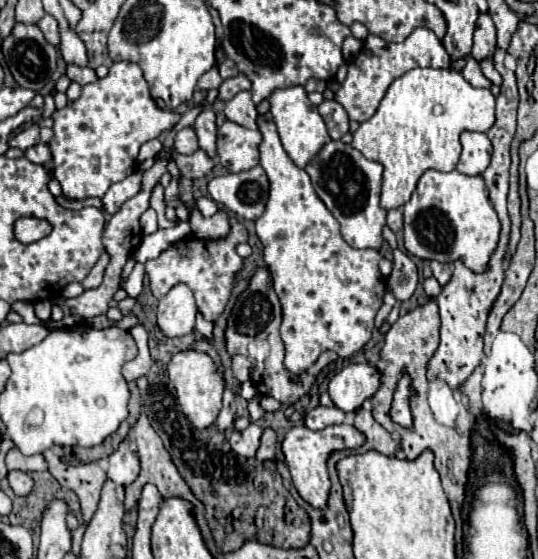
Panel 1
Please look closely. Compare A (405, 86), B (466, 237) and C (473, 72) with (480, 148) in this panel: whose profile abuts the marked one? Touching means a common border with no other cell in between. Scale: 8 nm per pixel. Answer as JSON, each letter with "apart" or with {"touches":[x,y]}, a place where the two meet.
{"A":{"touches":[461,145]},"B":{"touches":[467,174]},"C":"apart"}

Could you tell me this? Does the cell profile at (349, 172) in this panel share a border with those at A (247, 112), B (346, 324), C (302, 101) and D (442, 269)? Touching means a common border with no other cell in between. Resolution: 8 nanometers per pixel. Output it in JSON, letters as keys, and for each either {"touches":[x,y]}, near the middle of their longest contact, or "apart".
{"A":"apart","B":{"touches":[334,216]},"C":{"touches":[317,153]},"D":"apart"}

